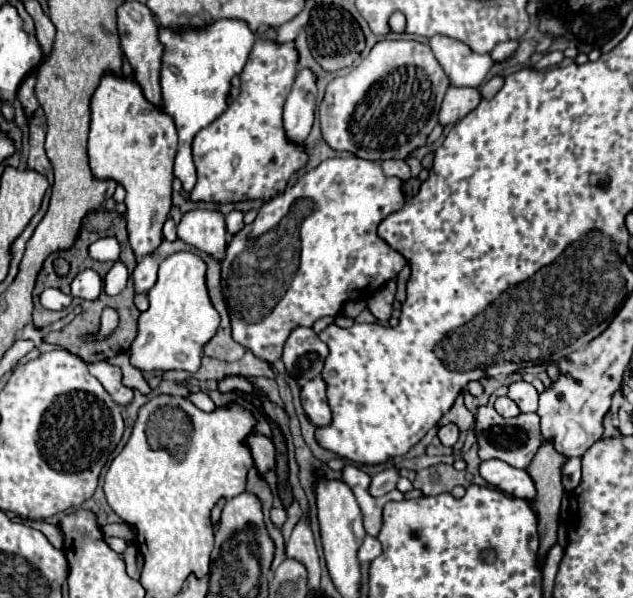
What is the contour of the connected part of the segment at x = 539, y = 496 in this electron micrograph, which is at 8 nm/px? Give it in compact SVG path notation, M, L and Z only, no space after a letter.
M544 441L544 445L538 449L534 461L526 469L536 483L536 501L532 503L532 509L538 515L538 533L540 533L540 565L546 555L546 551L556 543L556 531L558 531L558 515L560 515L560 503L564 497L562 487L562 467L568 461L568 457L560 457L556 453L552 441Z

